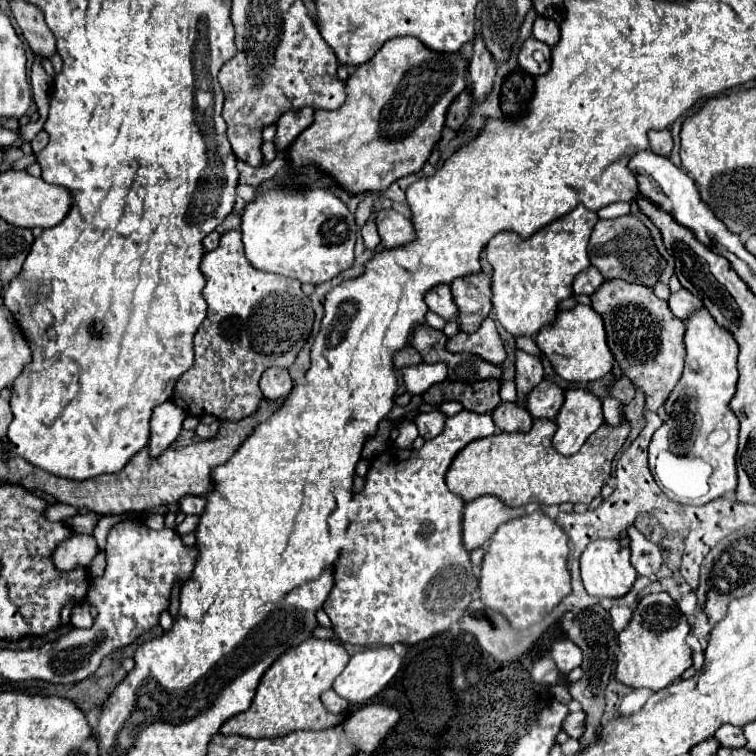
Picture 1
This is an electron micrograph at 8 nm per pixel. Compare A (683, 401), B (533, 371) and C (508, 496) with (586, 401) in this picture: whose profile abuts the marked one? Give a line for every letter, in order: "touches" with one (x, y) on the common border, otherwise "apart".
A: apart
B: apart
C: touches (579, 449)

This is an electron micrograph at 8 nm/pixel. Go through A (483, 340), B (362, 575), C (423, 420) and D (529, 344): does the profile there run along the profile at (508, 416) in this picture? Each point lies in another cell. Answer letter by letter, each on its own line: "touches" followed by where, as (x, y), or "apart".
A: apart
B: touches (494, 421)
C: apart
D: apart

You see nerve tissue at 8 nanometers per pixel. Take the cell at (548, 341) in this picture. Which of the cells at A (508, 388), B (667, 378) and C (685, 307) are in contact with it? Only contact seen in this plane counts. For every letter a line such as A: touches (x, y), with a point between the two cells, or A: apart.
A: apart
B: touches (605, 333)
C: apart

